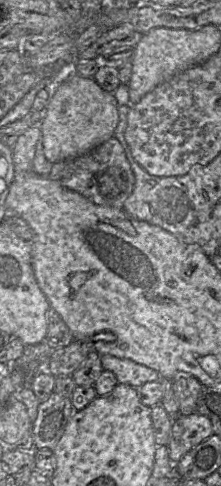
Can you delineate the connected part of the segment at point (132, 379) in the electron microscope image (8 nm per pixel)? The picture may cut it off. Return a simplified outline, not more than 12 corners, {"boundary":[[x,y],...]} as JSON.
{"boundary":[[101,356],[118,383],[139,388],[160,379],[156,370],[130,359]]}

